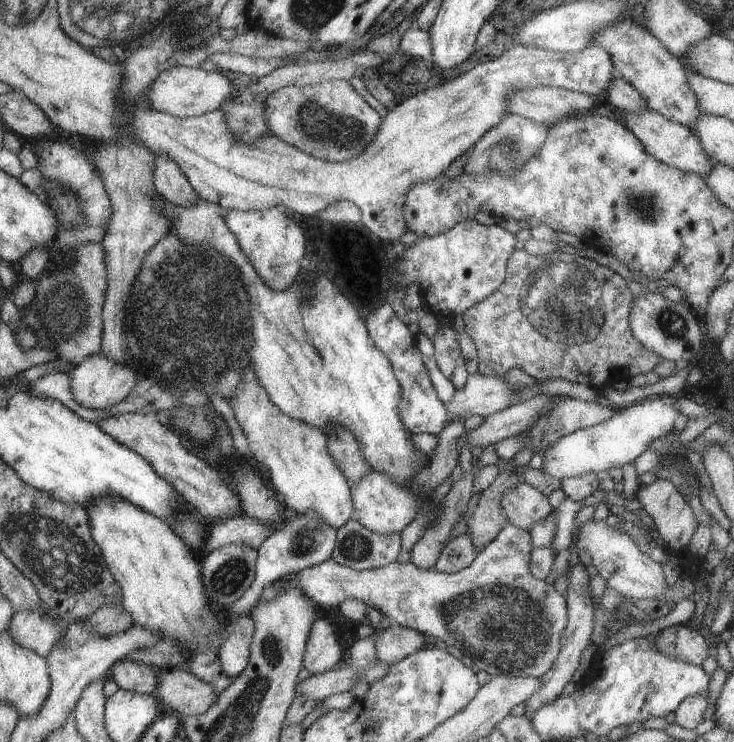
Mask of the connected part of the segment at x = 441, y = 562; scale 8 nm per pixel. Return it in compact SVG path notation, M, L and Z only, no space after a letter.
M469 534L453 537L441 548L433 568L443 574L455 574L463 570L475 558L476 552Z

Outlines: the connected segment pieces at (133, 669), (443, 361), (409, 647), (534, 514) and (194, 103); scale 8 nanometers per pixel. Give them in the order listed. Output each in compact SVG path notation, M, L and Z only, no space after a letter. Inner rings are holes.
M117 660L111 666L108 673L115 681L118 688L133 690L137 694L150 694L156 689L158 676L156 669L153 669L141 662L131 662L131 660Z
M437 325L437 332L433 336L432 345L434 348L434 358L441 374L453 384L456 390L465 386L468 372L463 362L455 330L450 326Z
M390 624L386 629L376 634L375 656L377 661L393 664L402 658L423 649L427 636L420 631L407 626Z
M526 483L513 486L504 494L500 503L505 514L508 515L507 522L526 531L533 522L539 522L552 510L547 502L547 496Z
M172 66L161 70L156 80L148 86L146 94L148 104L153 110L173 115L173 118L189 118L219 109L219 106L227 100L227 96L231 96L229 90L231 90L229 80L216 70L203 72L200 68Z

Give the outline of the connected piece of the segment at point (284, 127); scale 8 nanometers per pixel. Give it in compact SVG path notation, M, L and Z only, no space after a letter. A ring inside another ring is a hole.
M345 79L281 87L269 94L264 108L271 135L315 158L335 162L349 160L365 150L383 120Z

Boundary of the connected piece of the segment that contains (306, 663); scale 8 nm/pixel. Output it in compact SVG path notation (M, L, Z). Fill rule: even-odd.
M322 617L317 618L309 629L303 660L303 667L311 675L331 670L338 663L341 658L341 646L337 639L331 624Z

